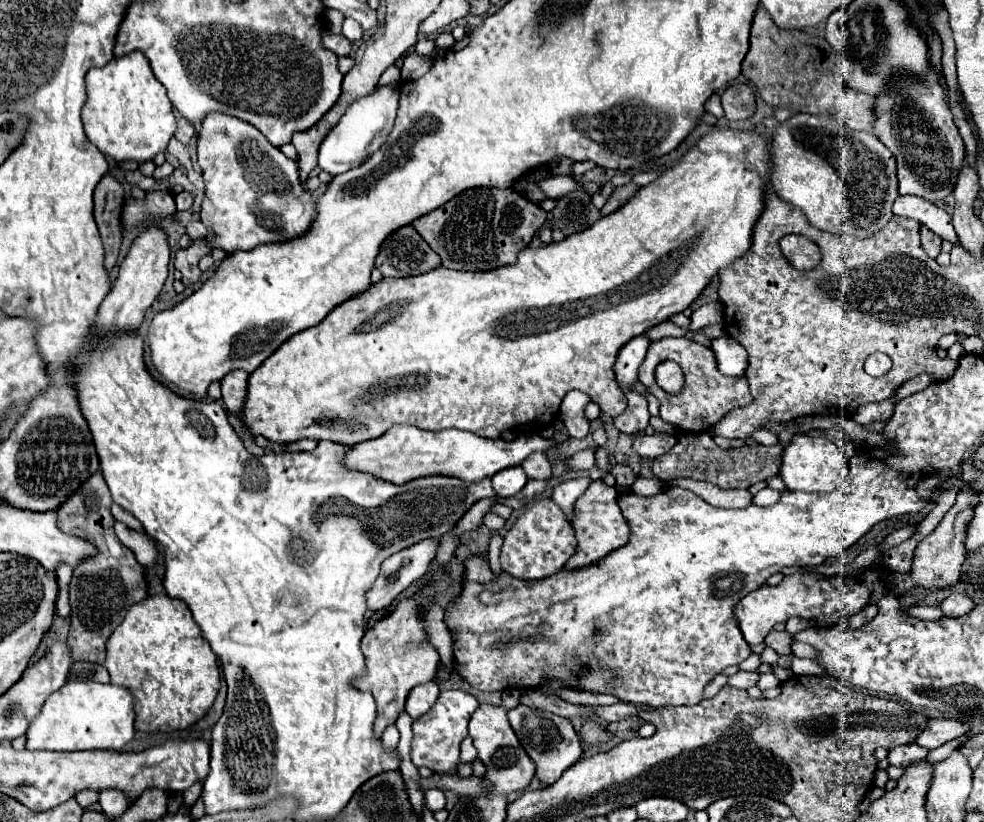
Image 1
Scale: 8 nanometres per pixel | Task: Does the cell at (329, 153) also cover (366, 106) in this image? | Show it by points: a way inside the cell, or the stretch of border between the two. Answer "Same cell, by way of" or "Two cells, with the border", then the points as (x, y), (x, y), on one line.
Same cell, by way of (331, 153)

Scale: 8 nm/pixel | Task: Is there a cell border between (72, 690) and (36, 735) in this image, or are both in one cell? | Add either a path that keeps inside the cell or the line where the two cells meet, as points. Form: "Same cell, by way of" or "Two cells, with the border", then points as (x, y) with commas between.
Same cell, by way of (58, 713)

